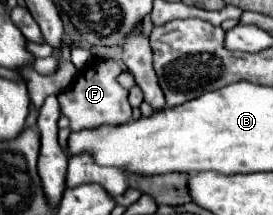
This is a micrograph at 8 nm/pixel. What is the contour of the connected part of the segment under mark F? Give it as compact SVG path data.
M99 56L93 66L89 66L87 70L79 72L75 78L75 84L65 90L63 94L59 94L59 104L61 104L61 112L69 118L71 122L71 130L93 130L93 128L101 128L105 124L109 126L117 126L117 124L125 124L131 120L131 106L127 102L127 90L117 82L117 76L121 74L121 66L115 62L113 56Z

